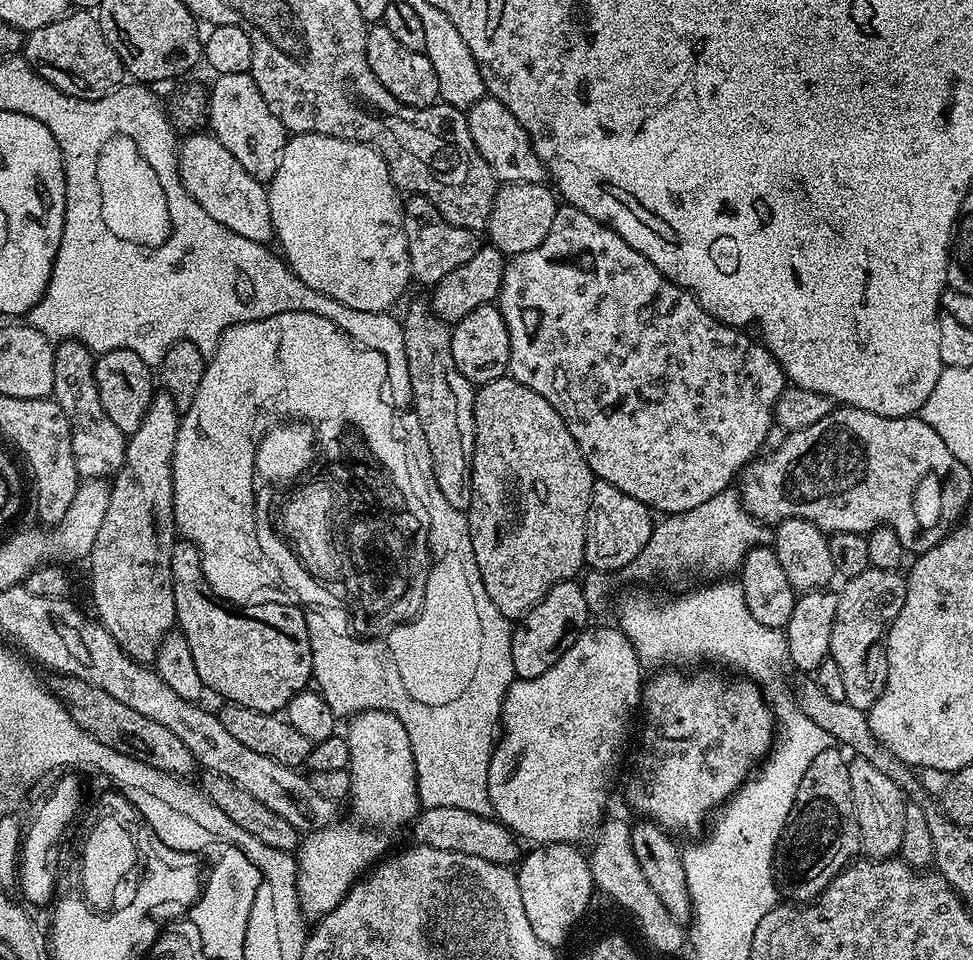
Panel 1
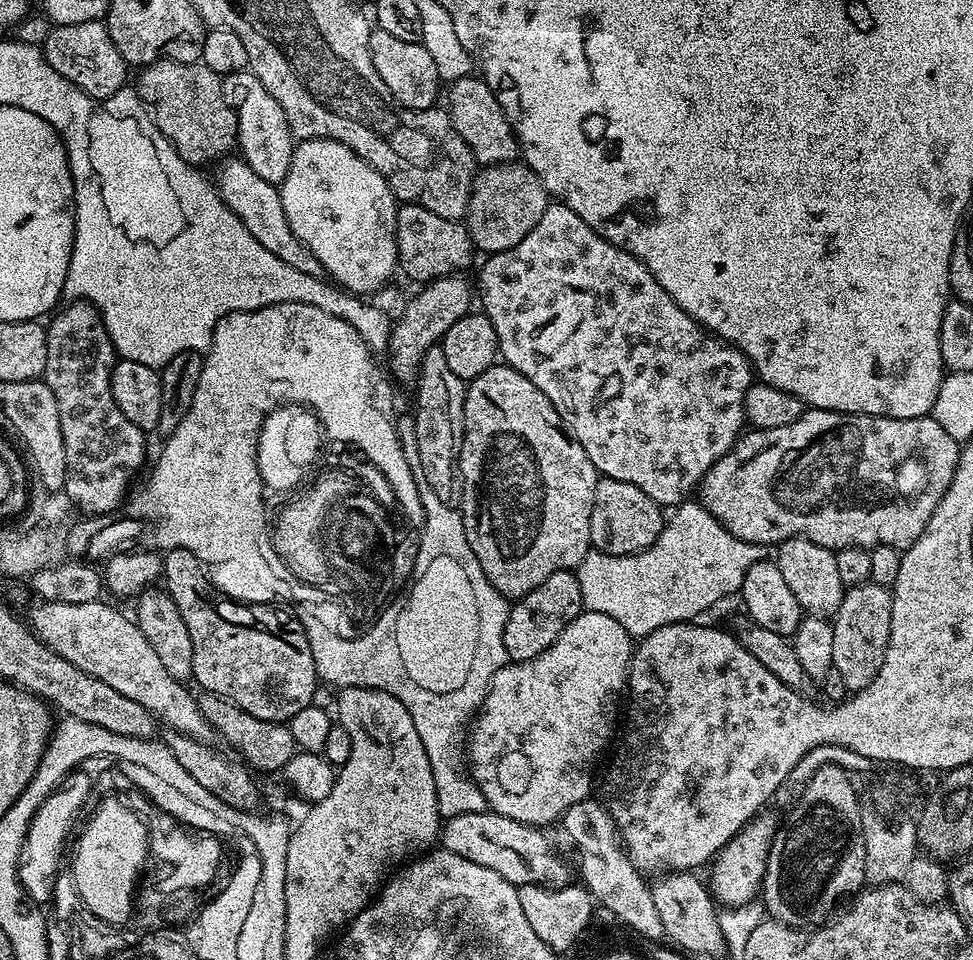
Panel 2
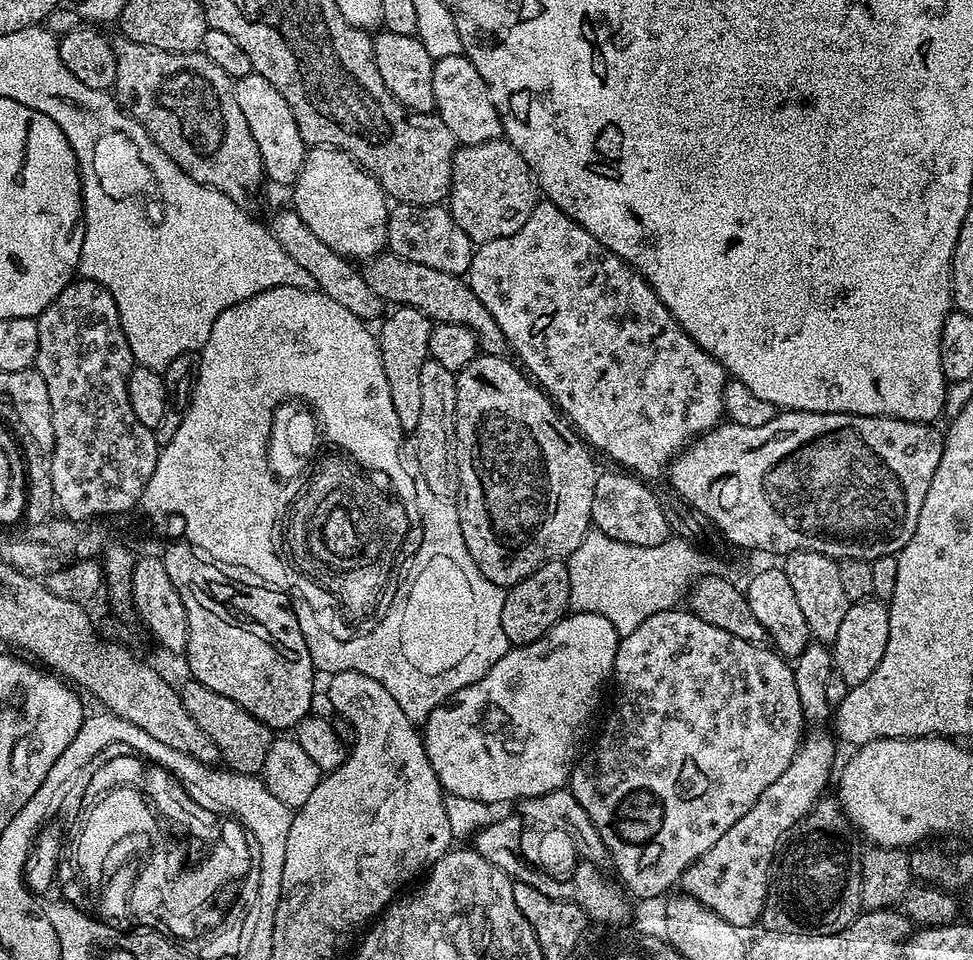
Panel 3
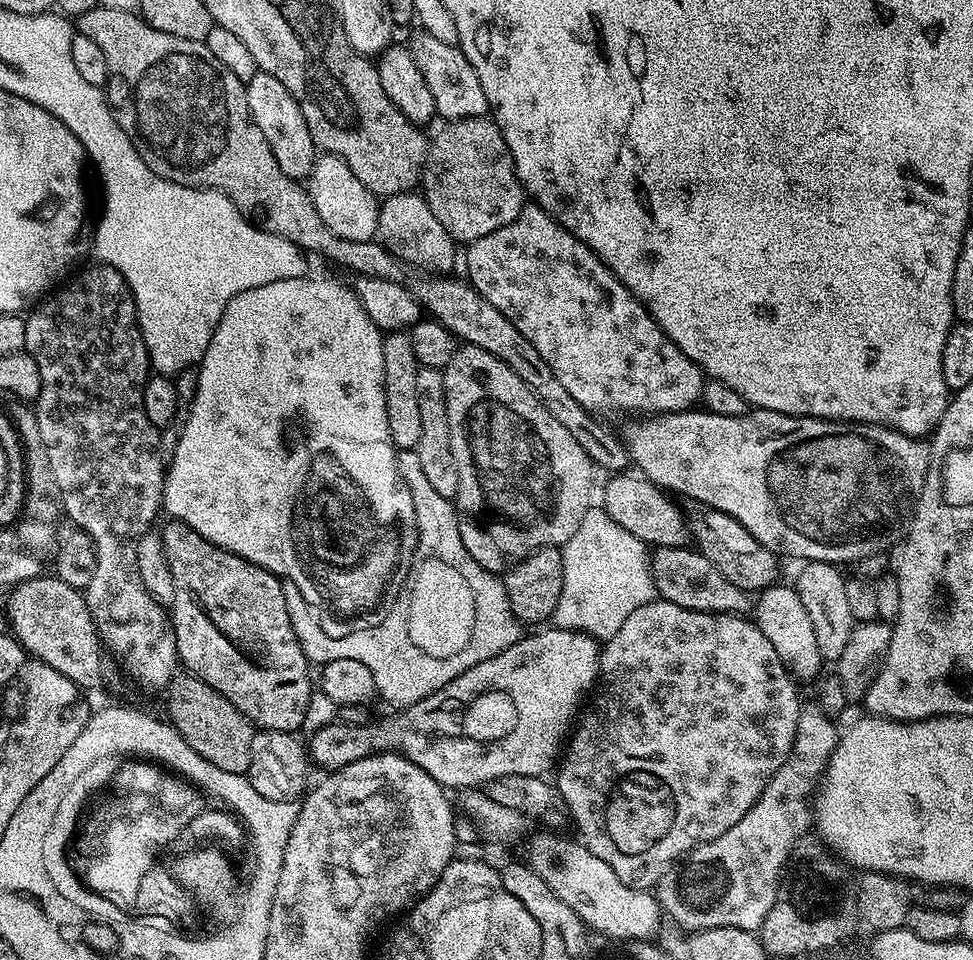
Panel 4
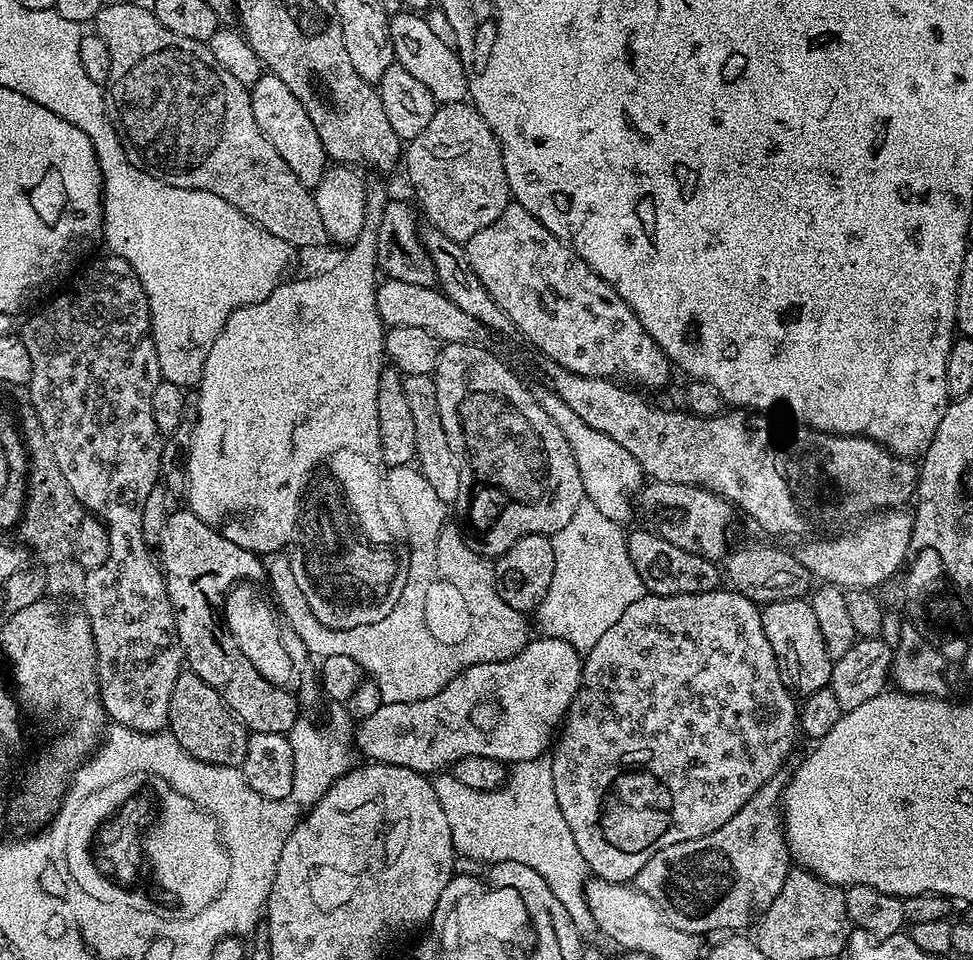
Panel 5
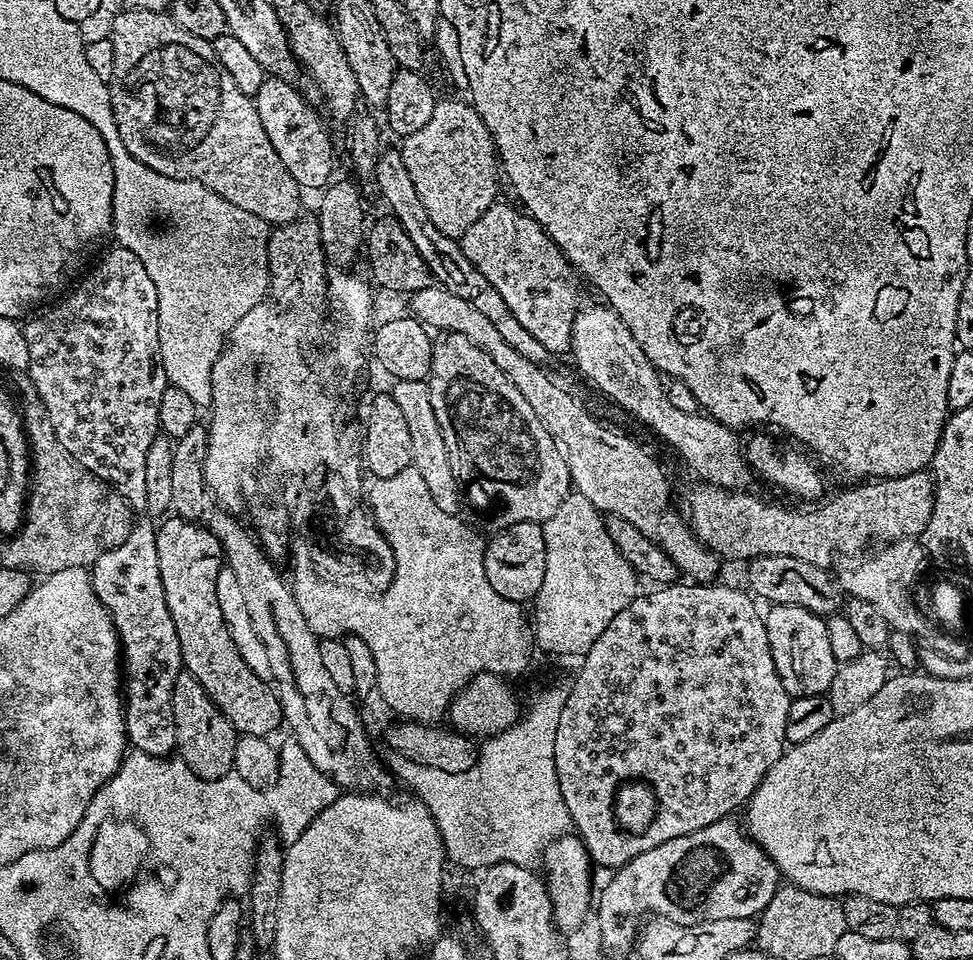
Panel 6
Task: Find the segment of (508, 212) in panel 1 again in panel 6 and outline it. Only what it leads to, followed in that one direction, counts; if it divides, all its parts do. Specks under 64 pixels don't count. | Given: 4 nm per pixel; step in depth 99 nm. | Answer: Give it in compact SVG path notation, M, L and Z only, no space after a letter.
M437 99L434 114L430 114L430 122L422 126L422 130L414 130L414 134L403 137L399 145L402 162L406 162L406 171L414 181L414 190L418 190L418 198L422 198L422 206L430 213L430 218L438 230L447 236L460 237L473 222L478 222L482 214L492 204L497 203L496 172L498 176L498 157L496 144L492 141L490 130L486 130L486 122L467 99Z

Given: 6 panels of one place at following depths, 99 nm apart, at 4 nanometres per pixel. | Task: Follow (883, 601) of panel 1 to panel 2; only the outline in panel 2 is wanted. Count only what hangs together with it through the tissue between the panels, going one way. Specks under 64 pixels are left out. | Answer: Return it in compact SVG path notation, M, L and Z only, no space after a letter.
M869 582L847 589L835 616L831 617L834 630L832 666L842 674L842 682L846 682L849 693L865 688L880 668L884 647L888 645L891 613L891 591L883 584Z

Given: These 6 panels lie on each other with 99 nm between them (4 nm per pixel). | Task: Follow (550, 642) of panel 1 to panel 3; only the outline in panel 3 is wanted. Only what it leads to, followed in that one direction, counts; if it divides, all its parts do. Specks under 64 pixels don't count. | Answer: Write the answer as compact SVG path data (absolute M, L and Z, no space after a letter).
M551 560L534 574L522 578L522 582L507 589L506 599L502 606L502 630L509 645L529 644L542 638L558 621L564 619L570 608L570 574L564 560Z

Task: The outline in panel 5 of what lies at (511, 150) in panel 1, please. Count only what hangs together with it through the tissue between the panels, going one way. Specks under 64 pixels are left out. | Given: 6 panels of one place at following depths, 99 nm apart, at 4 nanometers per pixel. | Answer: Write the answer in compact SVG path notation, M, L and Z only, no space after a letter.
M403 10L394 13L388 21L390 42L394 46L395 63L400 64L436 99L437 105L458 104L469 99L468 75L455 47L442 42L430 30L427 19L419 11Z

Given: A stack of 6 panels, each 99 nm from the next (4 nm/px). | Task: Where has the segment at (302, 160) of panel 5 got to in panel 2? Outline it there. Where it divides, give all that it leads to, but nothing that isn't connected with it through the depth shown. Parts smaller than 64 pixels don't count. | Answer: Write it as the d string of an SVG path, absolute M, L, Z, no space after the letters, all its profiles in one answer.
M231 72L224 81L224 97L230 107L236 111L236 143L239 155L245 164L258 174L258 178L266 178L266 182L279 186L290 170L294 137L286 122L286 114L282 114L282 106L278 106L274 94L258 82L251 72Z

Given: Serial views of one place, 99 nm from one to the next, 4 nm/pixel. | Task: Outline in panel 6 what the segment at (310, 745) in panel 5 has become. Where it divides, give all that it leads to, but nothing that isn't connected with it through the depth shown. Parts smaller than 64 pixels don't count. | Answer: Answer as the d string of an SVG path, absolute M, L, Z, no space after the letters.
M293 737L287 739L279 745L280 768L277 782L264 789L260 794L260 800L264 800L264 812L256 816L256 828L263 831L265 822L271 820L278 824L274 829L275 835L279 837L285 845L298 842L298 838L310 822L314 820L332 802L340 795L340 789L329 776L322 774L302 746Z

